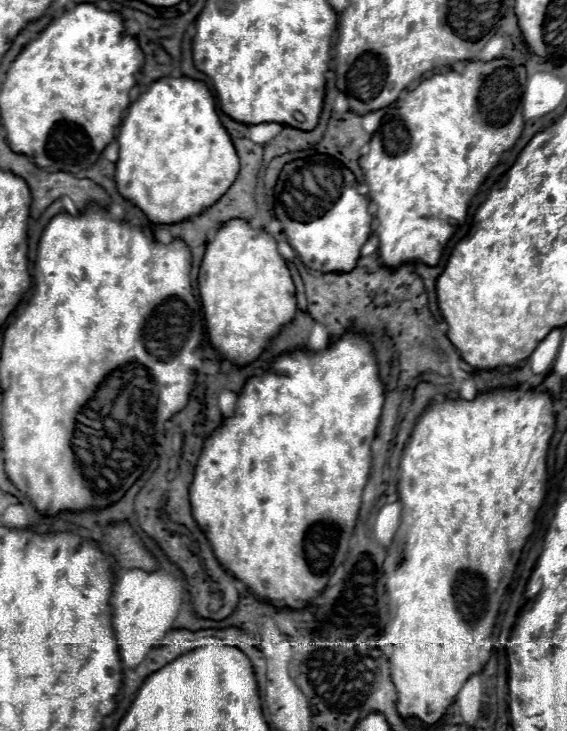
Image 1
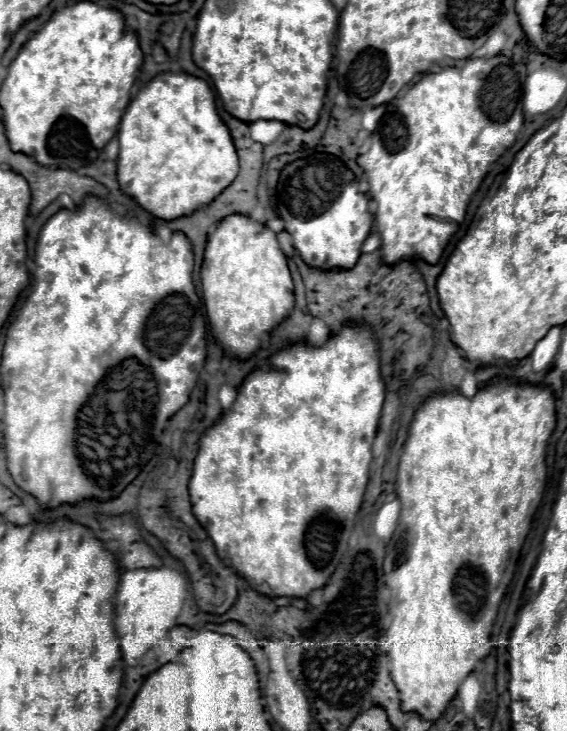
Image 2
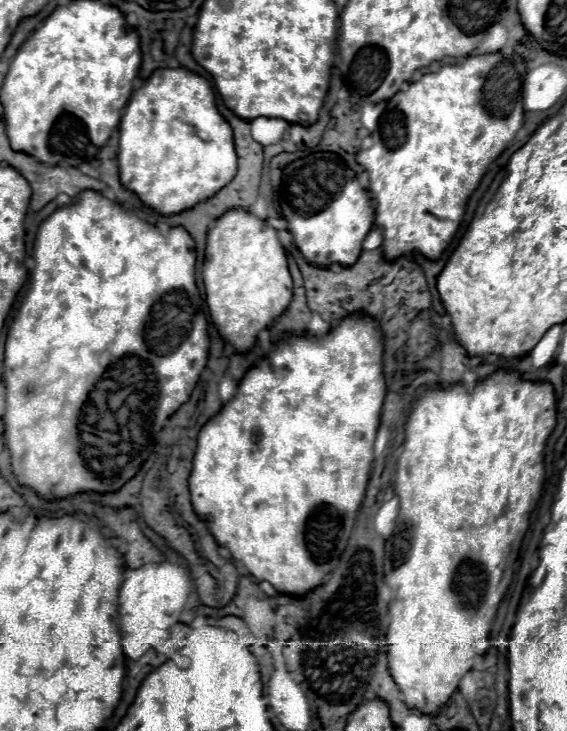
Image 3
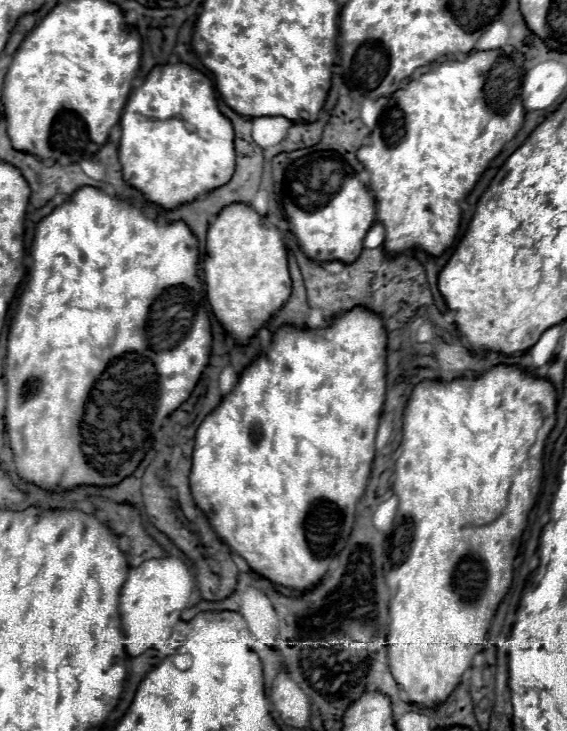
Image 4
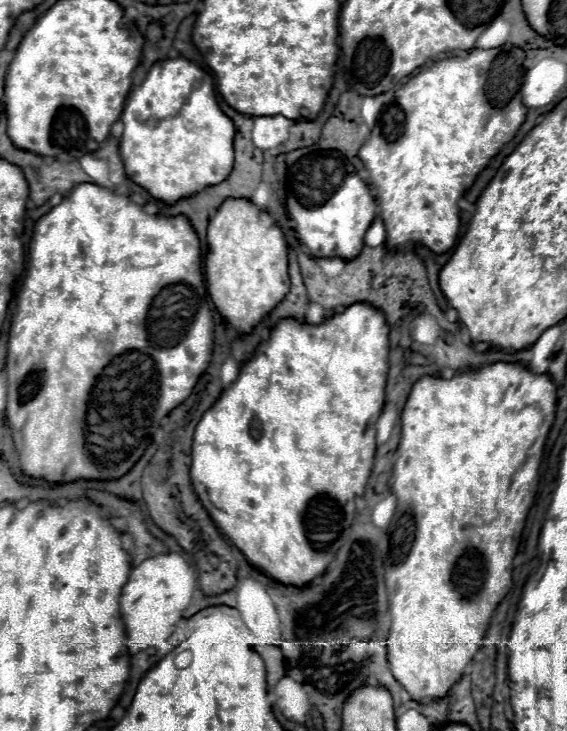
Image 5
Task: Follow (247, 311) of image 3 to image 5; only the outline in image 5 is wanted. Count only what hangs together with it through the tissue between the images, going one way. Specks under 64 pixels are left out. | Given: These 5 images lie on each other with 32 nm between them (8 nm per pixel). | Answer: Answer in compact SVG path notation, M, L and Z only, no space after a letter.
M228 200L220 206L208 224L208 248L204 256L204 276L208 284L208 296L226 324L238 334L250 334L290 292L288 278L288 244L282 230L272 222L268 212L258 212L252 202Z

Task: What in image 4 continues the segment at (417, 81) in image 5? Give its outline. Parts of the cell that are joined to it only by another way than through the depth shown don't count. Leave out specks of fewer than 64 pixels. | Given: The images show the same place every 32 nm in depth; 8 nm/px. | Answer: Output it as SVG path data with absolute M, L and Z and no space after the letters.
M502 50L474 52L474 54L468 54L464 62L444 62L444 64L440 64L438 68L422 74L418 80L412 80L404 90L398 90L398 92L392 94L390 102L386 104L384 112L378 118L376 128L370 134L370 144L362 146L356 154L360 164L370 172L370 192L374 194L374 200L376 200L376 220L384 226L384 244L382 244L382 248L390 256L396 256L396 254L400 254L404 250L410 250L410 248L420 248L430 256L440 256L446 248L452 246L452 242L456 238L456 232L458 232L458 226L460 226L460 220L462 220L460 202L466 200L466 196L472 192L472 188L476 186L476 182L480 180L484 170L488 168L488 164L502 152L504 144L510 142L524 124L526 110L524 110L522 100L520 100L520 86L522 86L522 78L524 78L526 70L524 70L522 62L524 62L524 56L520 52L512 52L512 54L504 54Z

